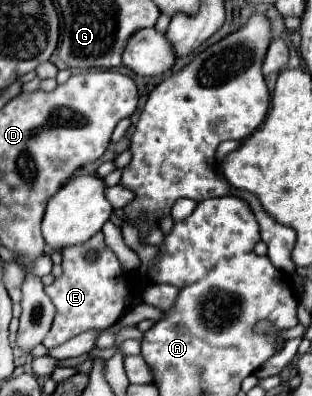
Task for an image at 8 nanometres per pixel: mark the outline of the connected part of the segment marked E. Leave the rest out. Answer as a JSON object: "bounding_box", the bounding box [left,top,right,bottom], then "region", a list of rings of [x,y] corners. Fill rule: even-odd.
{"bounding_box":[43,233,135,349],"region":[[[103,233],[93,235],[87,243],[81,243],[79,247],[67,247],[61,253],[63,253],[63,275],[45,287],[45,293],[49,295],[49,299],[57,309],[53,327],[43,341],[47,349],[59,347],[83,331],[111,327],[125,313],[125,307],[127,307],[125,301],[135,289],[133,283],[125,281],[125,269],[119,263],[117,255],[105,245]],[[91,249],[97,249],[99,257],[97,261],[87,263],[83,255]]]}

